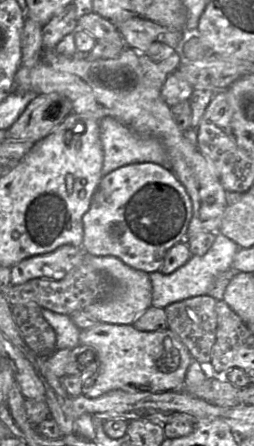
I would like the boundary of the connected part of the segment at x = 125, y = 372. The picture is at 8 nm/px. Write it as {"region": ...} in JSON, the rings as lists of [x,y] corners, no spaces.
{"region":[[[100,322],[80,331],[80,345],[93,347],[98,355],[96,378],[86,381],[83,394],[98,398],[112,390],[126,392],[181,391],[193,358],[185,344],[170,329],[140,331],[133,325]]]}

